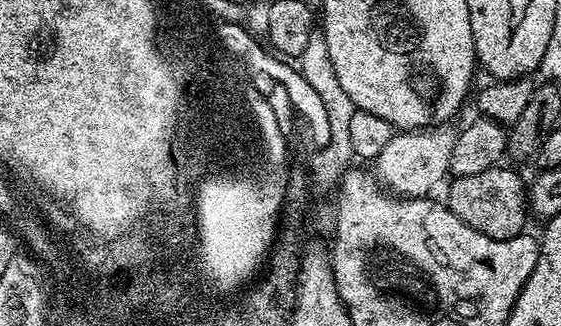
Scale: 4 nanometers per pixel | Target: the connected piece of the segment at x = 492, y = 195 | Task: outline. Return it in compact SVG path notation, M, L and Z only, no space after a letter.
M498 165L471 176L459 176L448 184L447 205L451 213L455 213L459 221L471 225L471 229L479 229L483 237L491 237L495 241L514 239L526 230L527 183L505 166Z

